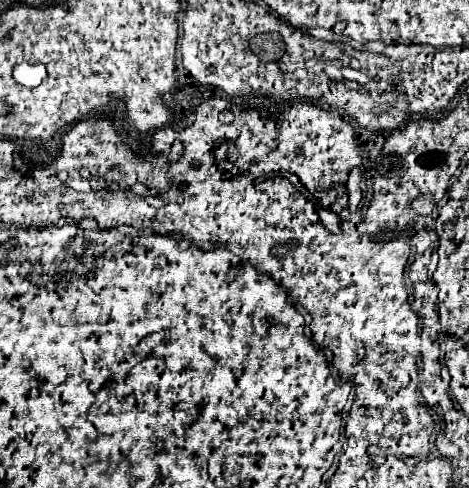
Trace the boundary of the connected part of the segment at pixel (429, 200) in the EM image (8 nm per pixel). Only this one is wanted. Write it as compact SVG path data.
M424 193L424 195L418 195L414 201L412 201L412 209L414 209L414 215L432 215L432 219L438 219L438 211L436 209L436 203L434 203L434 197L430 193Z

